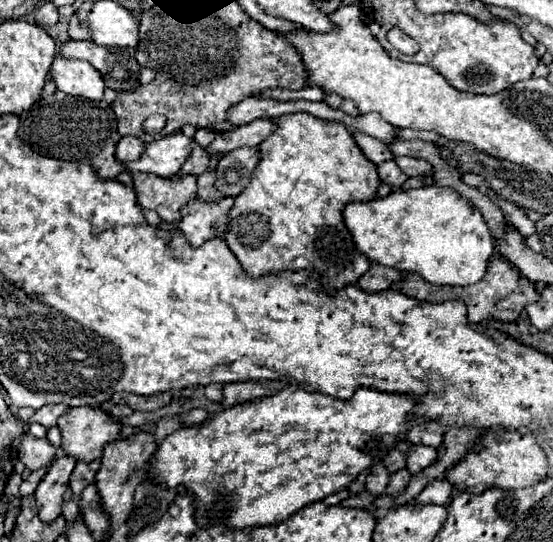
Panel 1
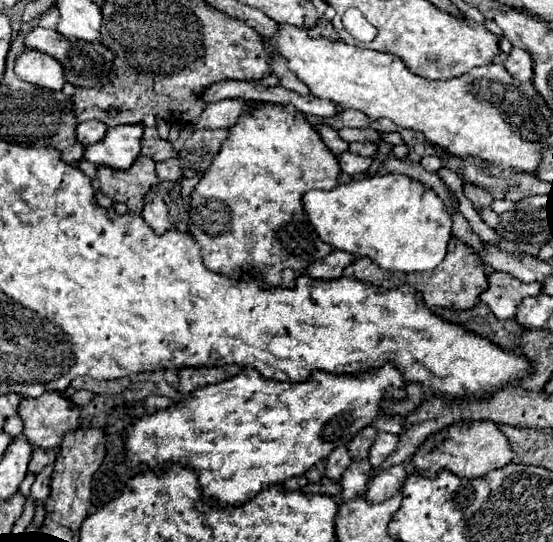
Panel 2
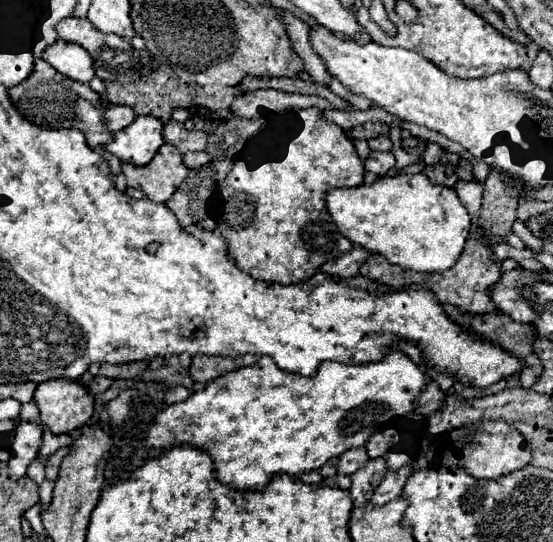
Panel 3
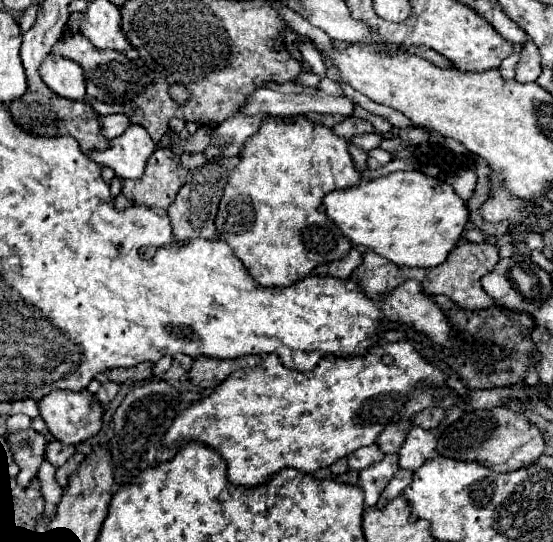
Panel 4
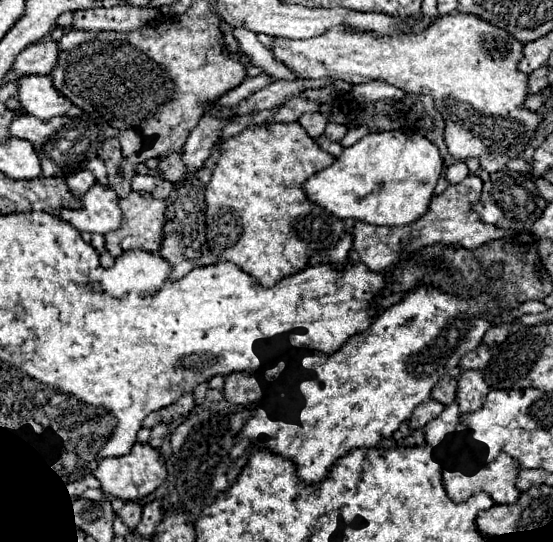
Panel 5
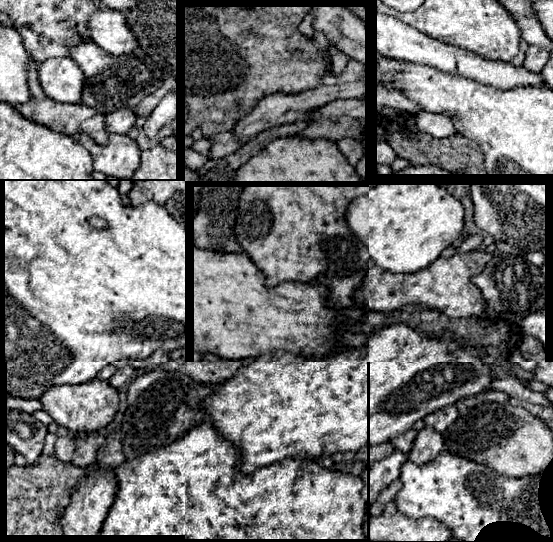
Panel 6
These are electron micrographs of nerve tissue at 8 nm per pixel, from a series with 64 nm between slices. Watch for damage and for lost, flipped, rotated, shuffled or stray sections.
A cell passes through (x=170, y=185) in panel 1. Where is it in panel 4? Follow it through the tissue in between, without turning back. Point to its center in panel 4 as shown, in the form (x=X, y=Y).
(x=163, y=176)

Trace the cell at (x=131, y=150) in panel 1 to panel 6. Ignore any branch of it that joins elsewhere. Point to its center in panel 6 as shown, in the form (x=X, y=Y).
(x=122, y=122)

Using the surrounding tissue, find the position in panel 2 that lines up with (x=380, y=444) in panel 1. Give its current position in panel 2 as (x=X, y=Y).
(x=337, y=430)

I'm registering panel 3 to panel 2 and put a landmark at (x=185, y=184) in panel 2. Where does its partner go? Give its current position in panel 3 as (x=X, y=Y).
(x=206, y=175)

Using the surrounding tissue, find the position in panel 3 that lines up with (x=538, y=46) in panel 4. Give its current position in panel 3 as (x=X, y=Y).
(x=551, y=58)

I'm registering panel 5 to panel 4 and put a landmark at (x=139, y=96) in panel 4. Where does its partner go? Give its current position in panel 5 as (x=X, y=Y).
(x=89, y=151)

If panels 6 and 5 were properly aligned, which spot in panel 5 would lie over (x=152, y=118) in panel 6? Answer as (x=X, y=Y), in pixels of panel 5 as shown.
(x=118, y=166)

